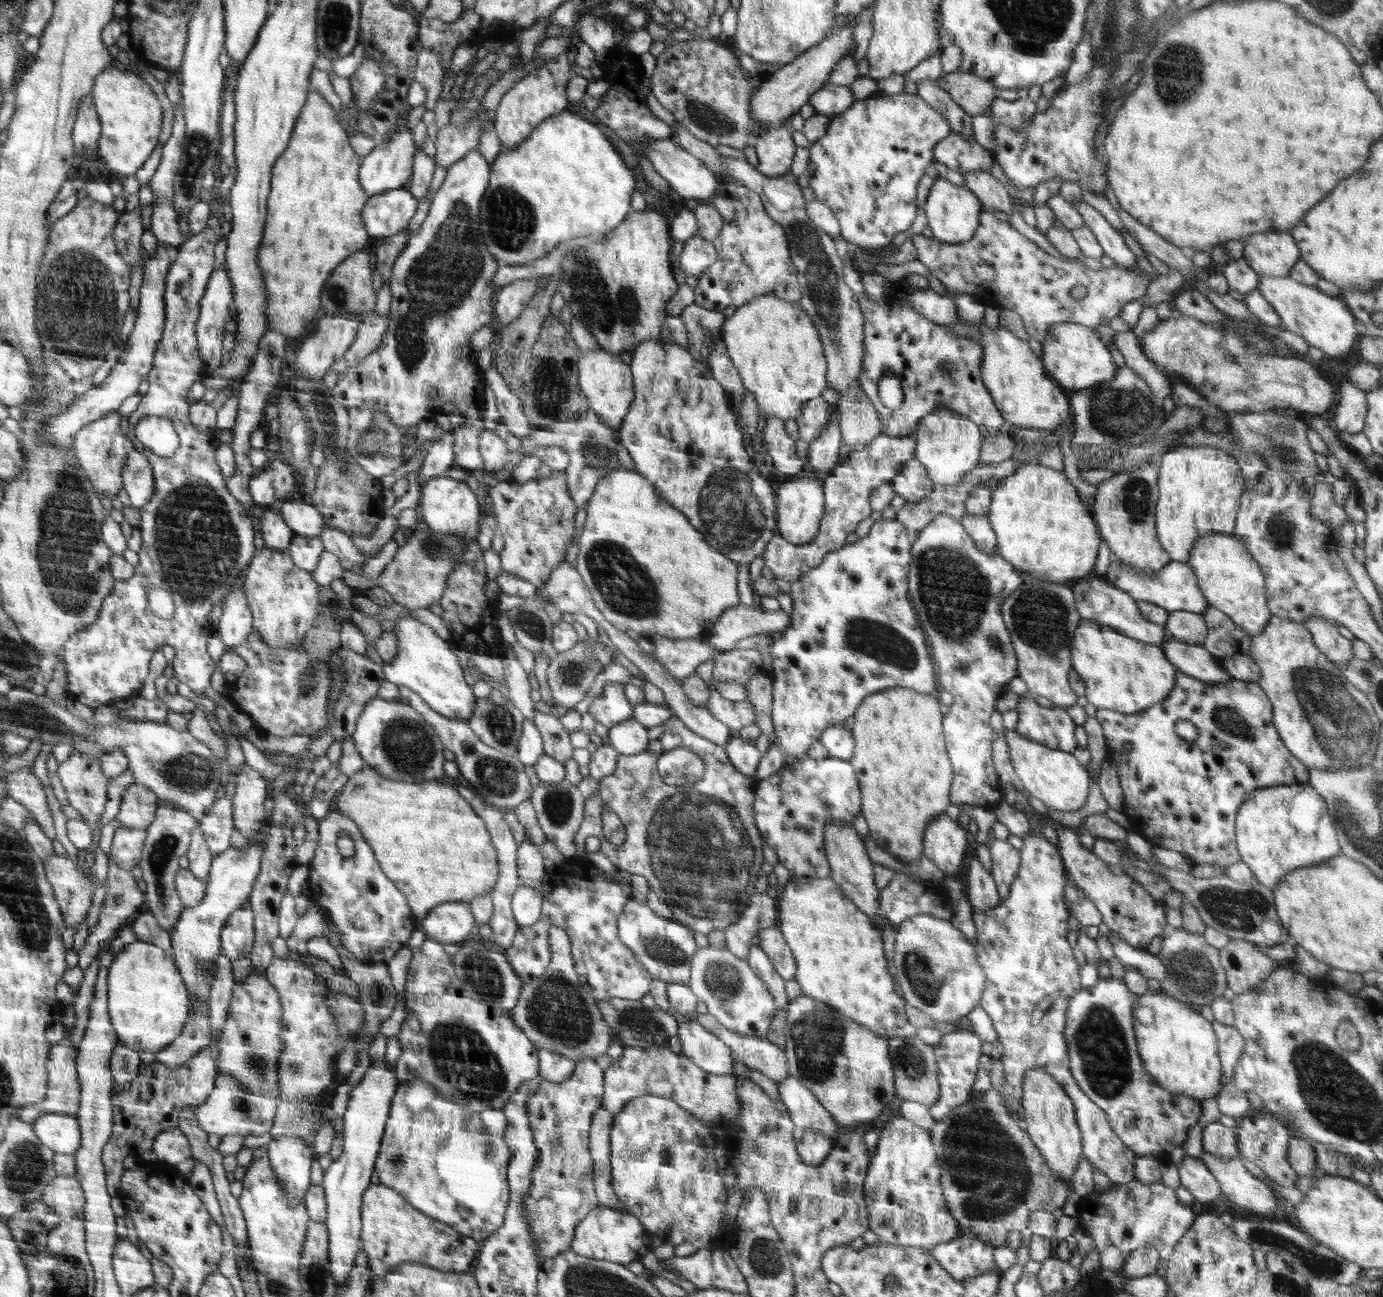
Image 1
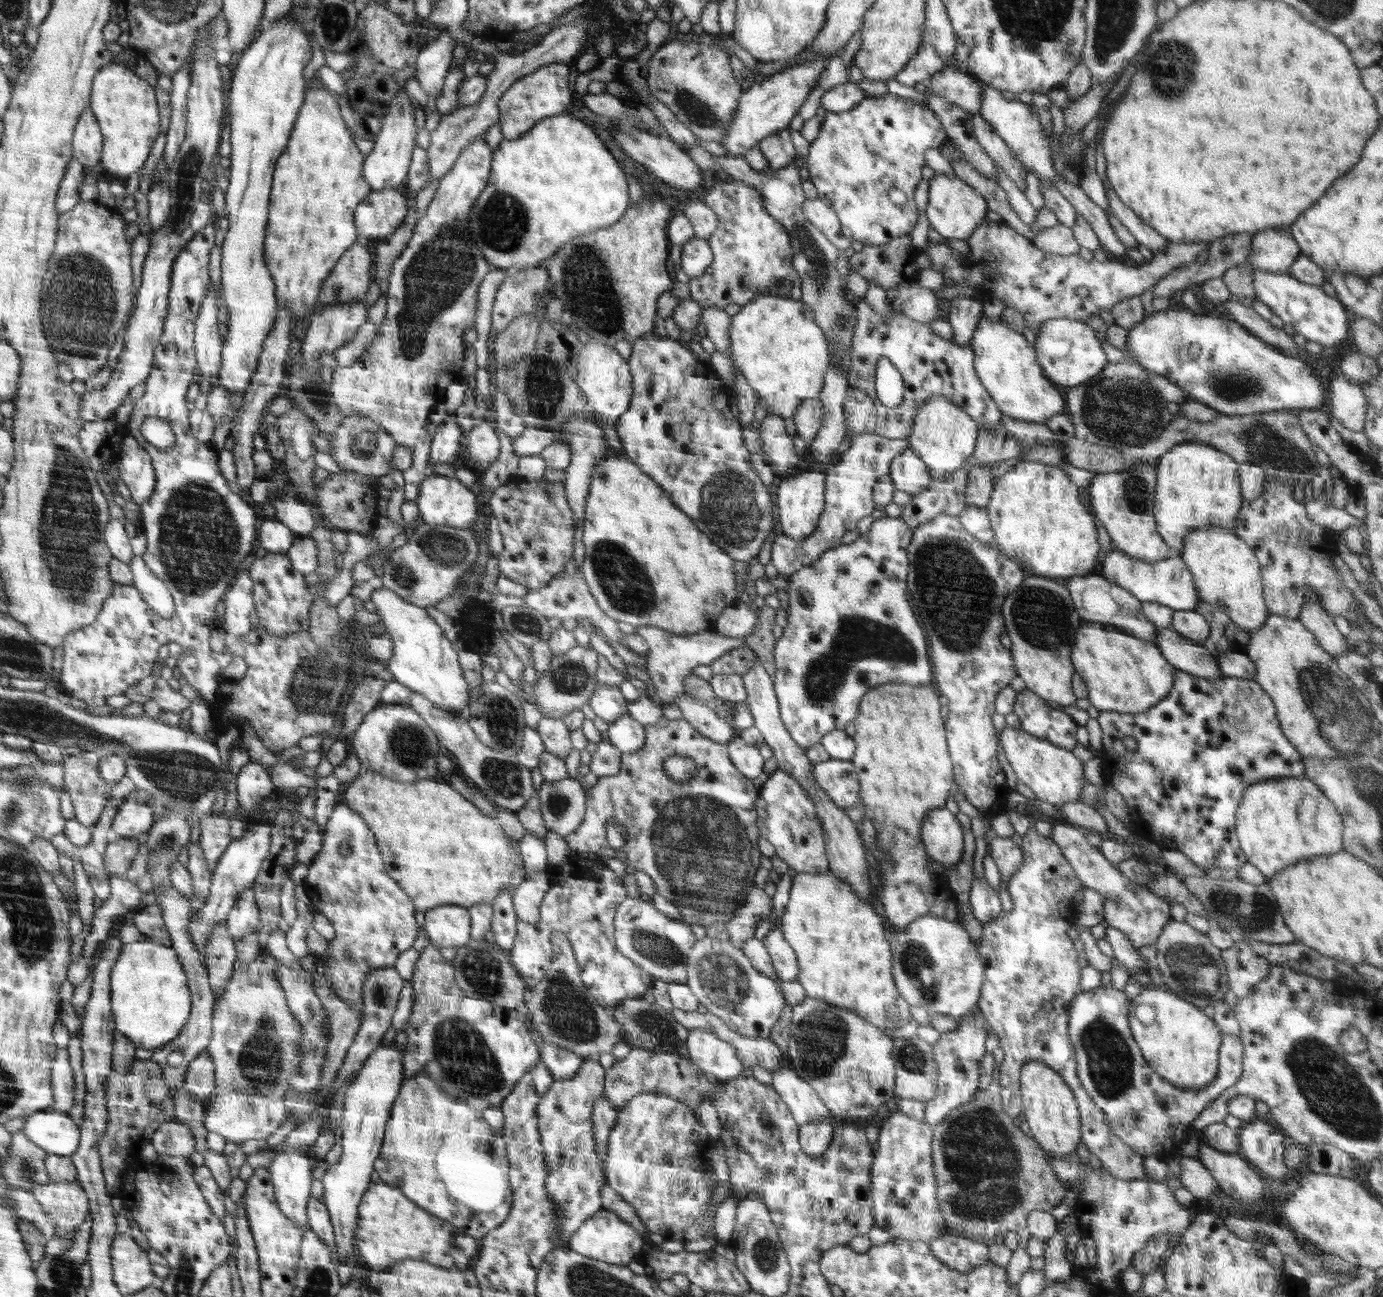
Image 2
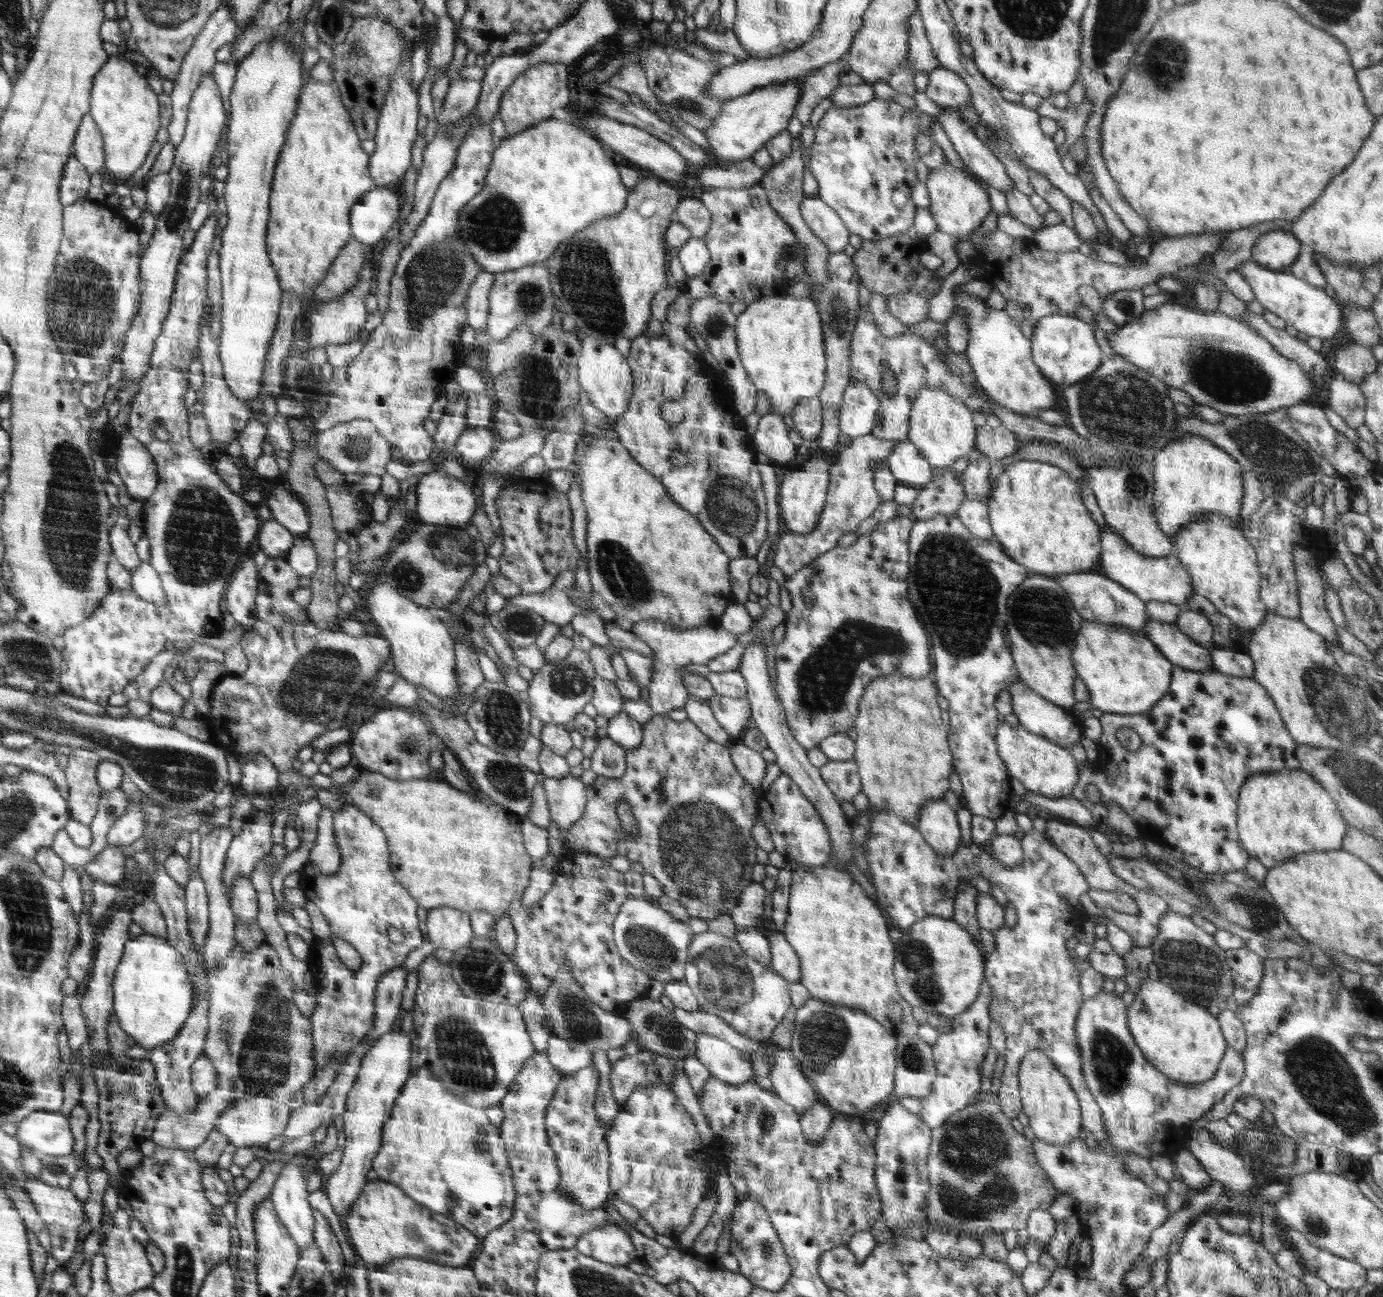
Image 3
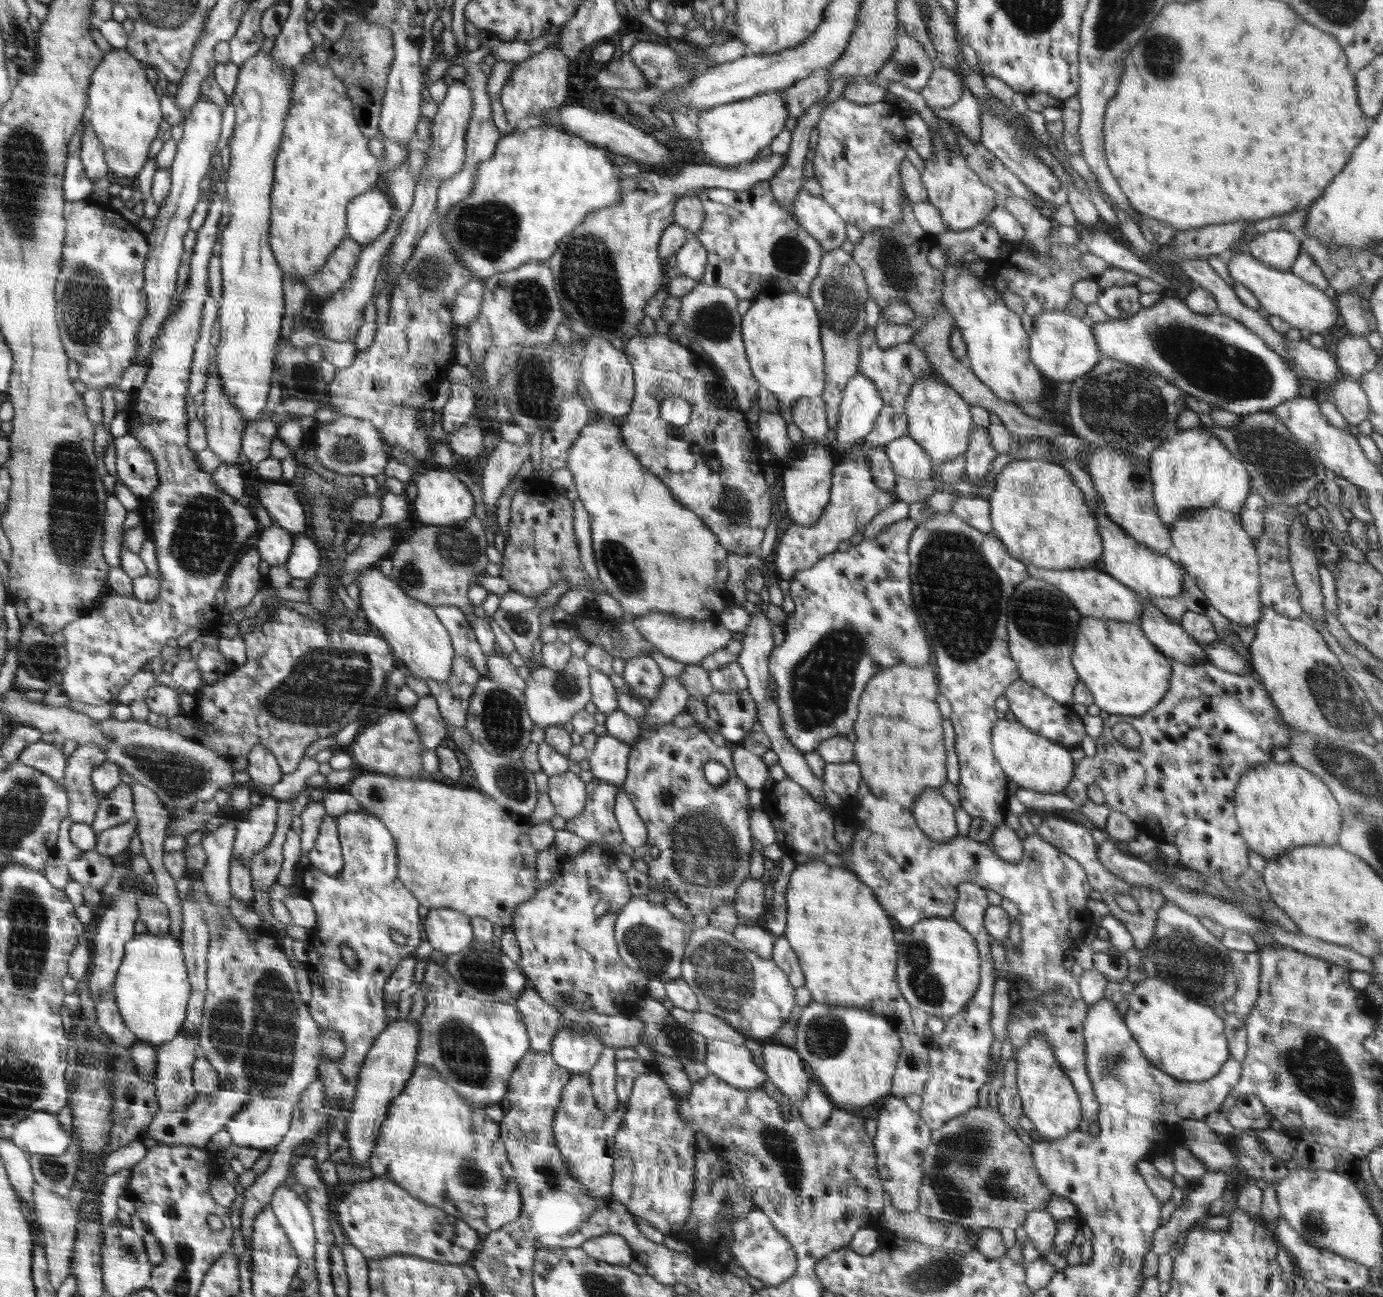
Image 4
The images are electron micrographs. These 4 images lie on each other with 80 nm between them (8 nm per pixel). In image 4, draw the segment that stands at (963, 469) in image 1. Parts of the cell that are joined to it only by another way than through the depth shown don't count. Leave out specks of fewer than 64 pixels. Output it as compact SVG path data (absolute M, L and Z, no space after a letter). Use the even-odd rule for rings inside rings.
M940 377L921 378L909 390L905 402L907 435L924 449L932 463L942 464L954 460L956 456L965 454L971 441L974 424L970 406L969 402Z

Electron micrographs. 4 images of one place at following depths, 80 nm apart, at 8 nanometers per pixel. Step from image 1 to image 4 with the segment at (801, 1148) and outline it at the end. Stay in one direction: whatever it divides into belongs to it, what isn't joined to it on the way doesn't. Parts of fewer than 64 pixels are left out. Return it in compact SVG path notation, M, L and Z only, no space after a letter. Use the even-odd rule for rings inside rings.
M810 1078L807 1095L802 1099L799 1115L808 1128L821 1128L834 1111L833 1103L825 1090Z

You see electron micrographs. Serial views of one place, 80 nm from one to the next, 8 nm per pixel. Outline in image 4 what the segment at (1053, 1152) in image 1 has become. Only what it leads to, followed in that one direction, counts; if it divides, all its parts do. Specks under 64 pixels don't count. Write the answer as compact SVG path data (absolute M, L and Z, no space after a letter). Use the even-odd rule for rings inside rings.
M1032 1033L1022 1049L1015 1054L1017 1060L1017 1085L1023 1105L1023 1115L1028 1117L1043 1140L1058 1140L1079 1128L1082 1120L1081 1103L1072 1081L1059 1065L1042 1033Z

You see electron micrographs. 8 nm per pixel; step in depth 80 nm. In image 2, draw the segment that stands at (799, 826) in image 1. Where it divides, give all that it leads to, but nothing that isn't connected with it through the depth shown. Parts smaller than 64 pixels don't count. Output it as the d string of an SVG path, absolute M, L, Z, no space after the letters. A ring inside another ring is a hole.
M829 758L813 765L815 781L836 806L844 811L860 806L860 785L851 761ZM777 769L759 790L755 809L759 836L766 838L774 846L775 854L784 860L790 869L796 873L812 874L826 874L830 871L815 802L800 782Z

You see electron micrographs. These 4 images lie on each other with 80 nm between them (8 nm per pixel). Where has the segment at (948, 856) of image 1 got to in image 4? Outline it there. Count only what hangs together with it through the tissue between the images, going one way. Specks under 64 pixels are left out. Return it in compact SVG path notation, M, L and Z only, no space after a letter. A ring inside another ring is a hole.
M925 788L911 809L918 828L940 844L950 842L958 833L954 811L938 788Z

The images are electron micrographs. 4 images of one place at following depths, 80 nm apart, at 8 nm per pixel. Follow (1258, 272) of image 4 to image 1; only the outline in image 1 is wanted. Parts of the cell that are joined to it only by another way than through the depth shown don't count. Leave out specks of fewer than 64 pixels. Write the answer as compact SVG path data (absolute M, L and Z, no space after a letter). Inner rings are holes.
M1259 275L1257 289L1278 313L1286 330L1302 336L1309 346L1322 350L1328 357L1348 354L1359 340L1356 318L1341 298L1326 296L1316 286L1307 286L1296 282L1290 276L1276 277Z

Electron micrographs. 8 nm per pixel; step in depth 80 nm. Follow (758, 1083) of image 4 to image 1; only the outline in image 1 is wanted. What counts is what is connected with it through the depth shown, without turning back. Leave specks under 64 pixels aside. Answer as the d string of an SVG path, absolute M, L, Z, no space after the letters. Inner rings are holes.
M678 1018L677 1025L683 1055L709 1073L733 1073L733 1052L723 1040L695 1020L682 1021L682 1018Z

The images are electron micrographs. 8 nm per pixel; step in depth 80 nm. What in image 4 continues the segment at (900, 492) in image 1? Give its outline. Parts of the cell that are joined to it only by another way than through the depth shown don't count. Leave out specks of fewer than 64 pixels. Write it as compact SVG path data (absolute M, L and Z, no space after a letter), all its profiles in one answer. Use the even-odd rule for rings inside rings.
M908 435L884 446L896 476L912 480L931 480L932 462L924 449Z

